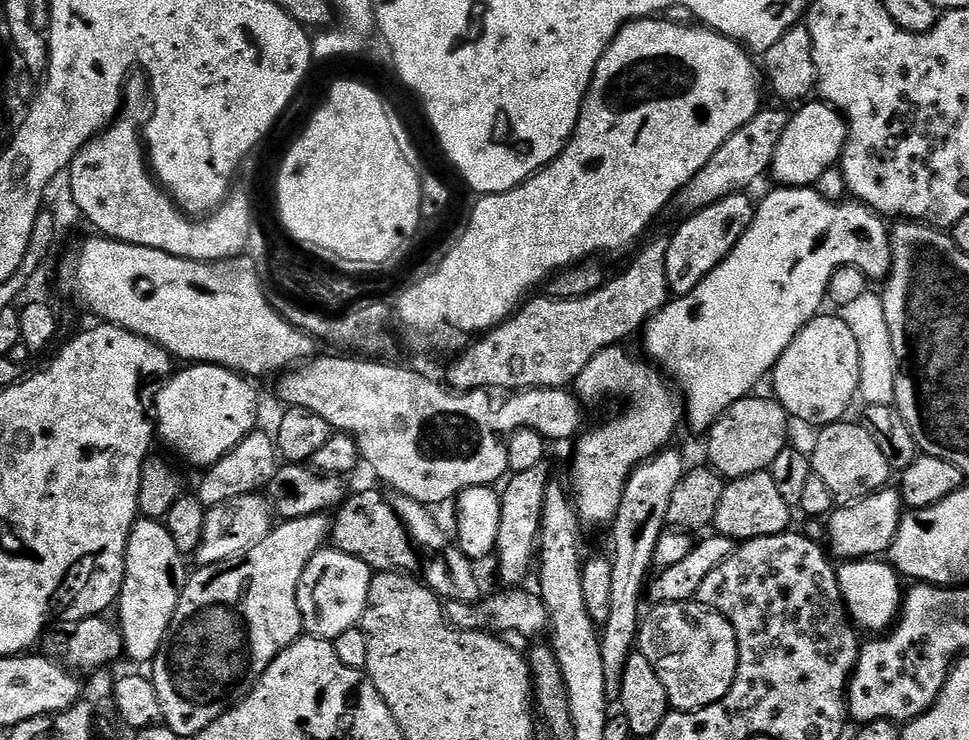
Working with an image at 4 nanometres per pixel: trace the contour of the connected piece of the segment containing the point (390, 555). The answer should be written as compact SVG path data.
M368 488L365 492L356 492L347 497L344 503L335 509L330 520L330 544L342 554L350 554L371 568L373 573L398 572L411 573L418 564L418 553L412 547L404 523L398 518L389 497L383 491L375 492Z

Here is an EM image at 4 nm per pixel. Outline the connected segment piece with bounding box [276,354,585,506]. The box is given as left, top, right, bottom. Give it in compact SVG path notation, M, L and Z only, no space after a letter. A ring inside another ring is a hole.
M317 355L284 372L277 379L280 381L276 384L276 392L284 406L310 410L318 414L318 418L326 418L335 431L353 437L361 461L372 467L373 474L385 484L383 487L393 488L393 493L414 498L419 504L437 506L447 500L449 503L468 488L482 488L495 485L495 480L503 481L508 472L508 438L518 428L534 430L545 441L552 442L571 441L585 427L581 401L568 388L521 388L507 394L493 394L482 388L457 392L412 368L384 364L388 362L376 358L348 356Z

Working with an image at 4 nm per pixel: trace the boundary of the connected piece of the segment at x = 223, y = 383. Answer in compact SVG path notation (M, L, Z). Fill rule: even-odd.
M189 363L173 371L167 380L161 383L154 396L154 428L160 436L188 464L197 464L200 470L207 470L217 464L224 455L242 438L257 431L256 424L256 392L249 381L241 373L231 368L219 368L217 364Z

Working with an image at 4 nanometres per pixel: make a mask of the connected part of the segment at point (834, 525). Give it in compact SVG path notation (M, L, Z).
M892 486L837 507L826 520L826 540L828 536L831 555L840 562L883 557L894 542L894 534L898 534L900 518L905 511L899 491Z

